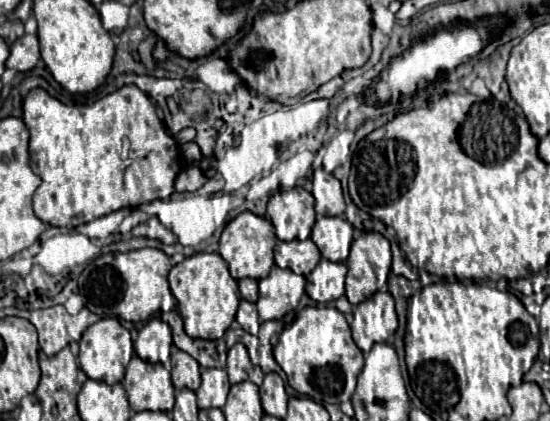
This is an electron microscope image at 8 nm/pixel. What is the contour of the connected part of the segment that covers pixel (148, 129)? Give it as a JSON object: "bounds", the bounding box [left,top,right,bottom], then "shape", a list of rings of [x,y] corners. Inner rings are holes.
{"bounds":[23,84,183,228],"shape":[[[135,84],[123,86],[83,106],[67,106],[49,96],[43,88],[35,88],[25,96],[23,120],[30,134],[31,170],[41,176],[41,186],[33,194],[33,210],[37,218],[49,226],[75,228],[125,206],[169,198],[173,194],[173,180],[183,170],[179,144],[157,118],[149,96]]]}

